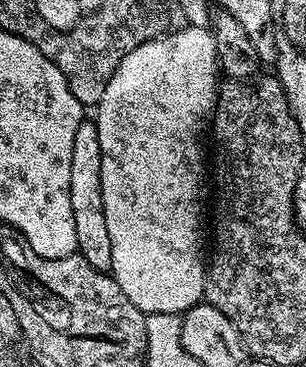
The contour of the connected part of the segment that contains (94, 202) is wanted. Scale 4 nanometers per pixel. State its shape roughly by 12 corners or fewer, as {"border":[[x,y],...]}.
{"border":[[81,122],[70,162],[76,246],[108,272],[102,146]]}

